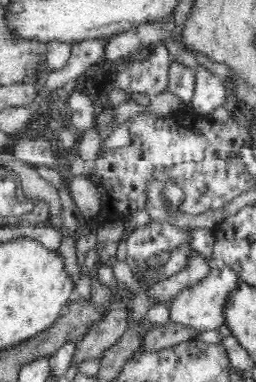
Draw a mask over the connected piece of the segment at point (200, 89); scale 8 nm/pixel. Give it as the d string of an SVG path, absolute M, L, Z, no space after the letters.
M205 66L196 68L196 84L189 106L200 114L210 115L213 110L225 106L227 90L224 82L216 74L209 72Z

